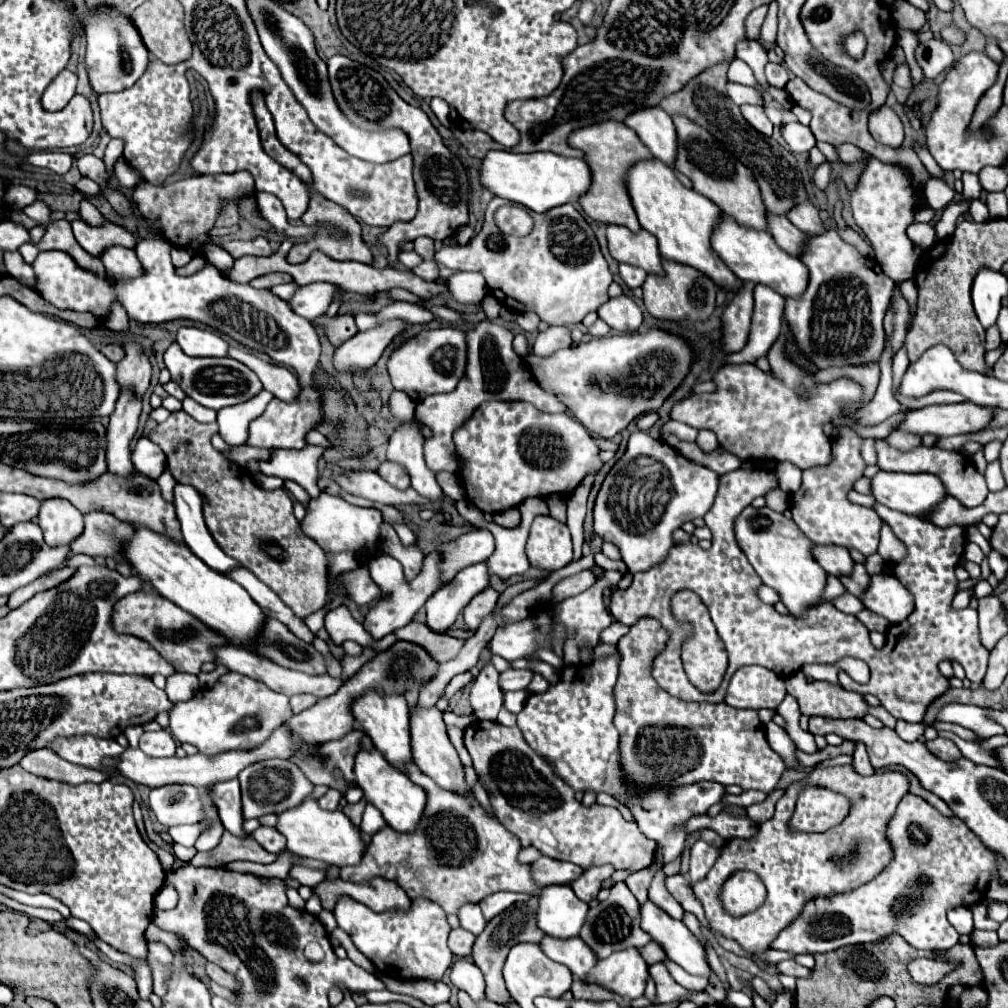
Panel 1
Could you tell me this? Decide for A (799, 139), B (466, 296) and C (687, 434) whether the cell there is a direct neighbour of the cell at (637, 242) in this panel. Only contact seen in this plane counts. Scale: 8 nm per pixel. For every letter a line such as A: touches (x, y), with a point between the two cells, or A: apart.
A: apart
B: apart
C: apart

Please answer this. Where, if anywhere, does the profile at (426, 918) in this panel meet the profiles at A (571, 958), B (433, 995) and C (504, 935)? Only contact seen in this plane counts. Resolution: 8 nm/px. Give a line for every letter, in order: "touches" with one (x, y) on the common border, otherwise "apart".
A: apart
B: touches (395, 977)
C: apart

